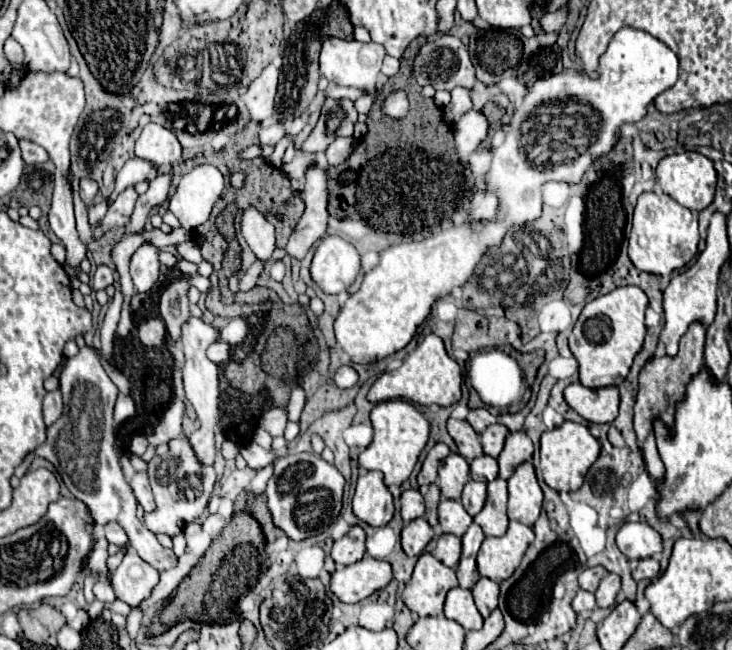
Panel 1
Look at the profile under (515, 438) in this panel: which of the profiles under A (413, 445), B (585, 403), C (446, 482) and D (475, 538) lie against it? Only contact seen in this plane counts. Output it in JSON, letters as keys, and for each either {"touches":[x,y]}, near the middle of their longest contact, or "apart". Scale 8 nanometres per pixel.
{"A":"apart","B":"apart","C":"apart","D":"apart"}

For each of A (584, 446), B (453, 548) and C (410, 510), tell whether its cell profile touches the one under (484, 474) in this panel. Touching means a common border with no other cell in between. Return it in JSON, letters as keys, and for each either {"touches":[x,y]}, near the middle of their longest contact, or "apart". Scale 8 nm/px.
{"A":"apart","B":"apart","C":"apart"}

